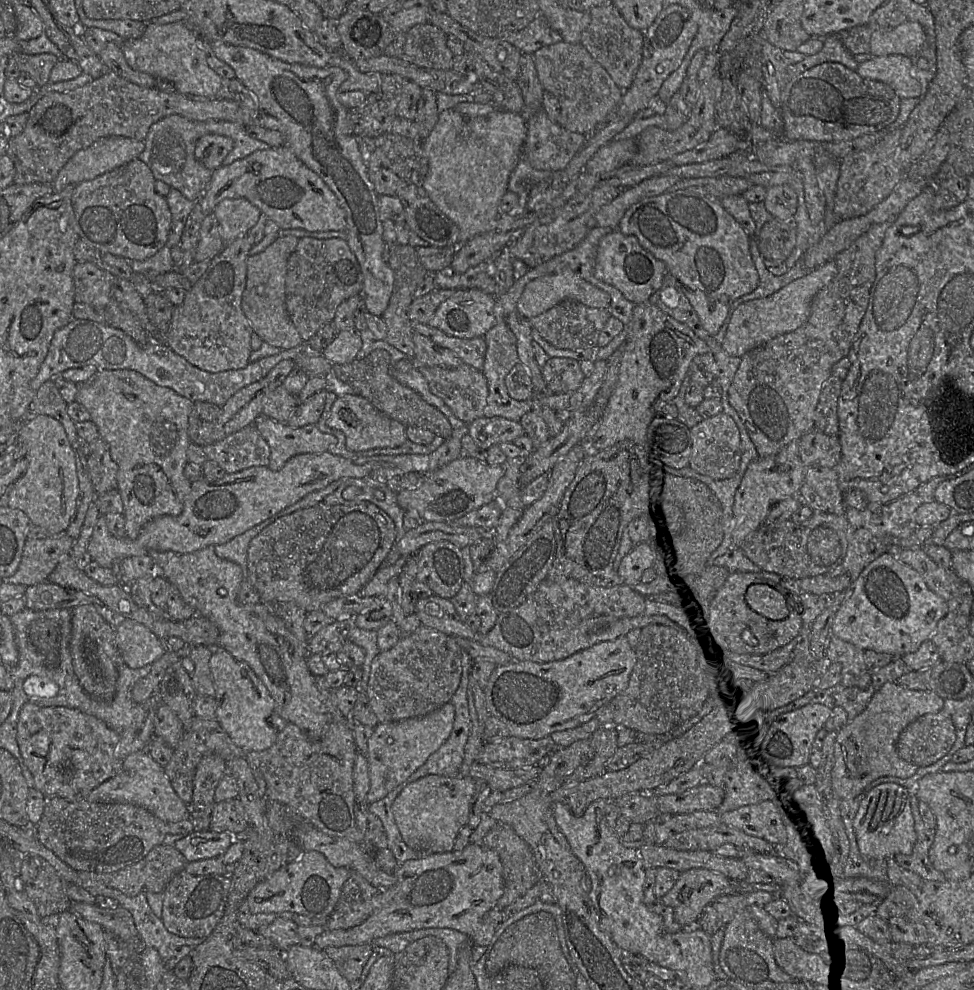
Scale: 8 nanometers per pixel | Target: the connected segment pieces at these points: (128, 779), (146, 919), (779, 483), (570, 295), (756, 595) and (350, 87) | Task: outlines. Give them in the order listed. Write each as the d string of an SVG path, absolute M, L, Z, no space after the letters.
M147 750L134 752L120 762L118 772L108 780L95 787L86 797L89 802L117 802L141 806L166 823L179 822L190 818L189 806L174 791L166 776L164 768L155 762Z
M107 886L93 887L87 890L94 897L102 895L115 899L120 907L128 910L133 917L135 927L144 946L155 948L164 963L170 959L173 952L179 947L188 946L193 949L206 939L181 937L170 933L165 928L161 918L153 913L145 893L129 897L117 889Z
M799 440L790 442L774 455L758 457L750 463L735 494L733 545L740 547L750 533L762 526L774 504L787 497L797 497L804 483L804 475L805 466L800 458Z
M563 271L530 281L517 302L517 311L529 320L564 300L575 300L591 308L610 307L606 292L571 271Z
M768 584L750 585L745 600L752 610L770 620L782 620L789 613L785 595Z
M334 52L329 67L337 66L347 73L347 79L340 85L339 92L362 91L371 94L381 92L381 73L361 72L356 63L340 52Z

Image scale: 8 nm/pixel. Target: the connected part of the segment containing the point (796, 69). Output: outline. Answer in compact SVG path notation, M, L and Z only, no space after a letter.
M837 34L829 35L823 40L823 47L818 53L806 55L802 61L789 65L787 68L787 81L824 62L837 62L856 71L859 63L844 47Z

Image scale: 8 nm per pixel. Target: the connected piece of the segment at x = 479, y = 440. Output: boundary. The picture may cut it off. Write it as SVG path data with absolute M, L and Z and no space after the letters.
M481 417L468 424L468 433L475 444L486 451L492 445L513 442L525 431L520 422L502 417Z

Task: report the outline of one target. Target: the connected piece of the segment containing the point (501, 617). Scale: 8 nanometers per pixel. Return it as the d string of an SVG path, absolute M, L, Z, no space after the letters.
M571 578L562 582L545 580L524 603L508 612L498 614L494 627L486 634L470 629L460 619L451 601L435 594L417 599L414 613L423 626L449 636L459 636L477 641L484 646L495 647L508 653L512 660L537 663L565 659L599 642L625 636L634 628L642 629L648 624L666 625L684 632L699 649L700 654L708 654L715 658L722 671L735 681L735 686L758 687L764 682L764 677L769 675L731 662L730 658L720 653L718 645L707 631L703 630L687 612L681 612L669 603L644 597L624 583L606 588L590 586Z

